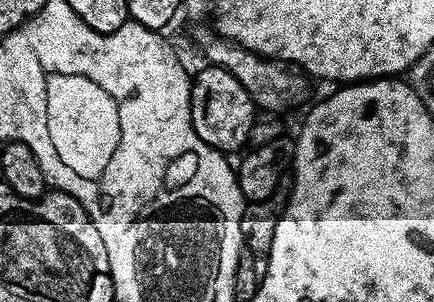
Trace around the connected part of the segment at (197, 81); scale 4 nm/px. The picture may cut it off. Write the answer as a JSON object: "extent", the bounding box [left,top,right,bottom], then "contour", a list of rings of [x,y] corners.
{"extent":[191,64,257,155],"contour":[[[208,64],[191,83],[191,122],[193,131],[208,145],[224,155],[238,154],[248,144],[250,129],[257,120],[257,110],[249,91],[221,67]]]}

